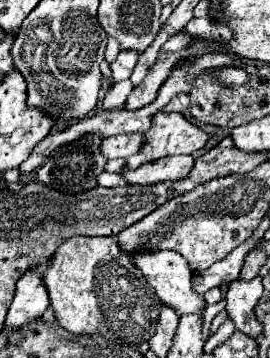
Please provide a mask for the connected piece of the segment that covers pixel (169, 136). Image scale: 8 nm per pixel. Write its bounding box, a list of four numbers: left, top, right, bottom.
[126,112,208,170]

